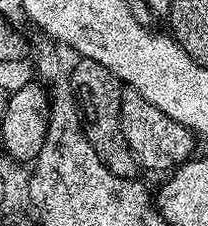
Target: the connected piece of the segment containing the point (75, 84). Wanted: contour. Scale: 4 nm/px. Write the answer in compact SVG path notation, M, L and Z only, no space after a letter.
M84 60L74 61L69 77L71 89L75 91L75 100L79 103L79 116L83 120L83 129L101 162L113 173L121 178L136 179L140 175L141 165L135 155L129 150L125 142L125 134L121 130L121 98L125 88L120 80L105 70L101 62Z

